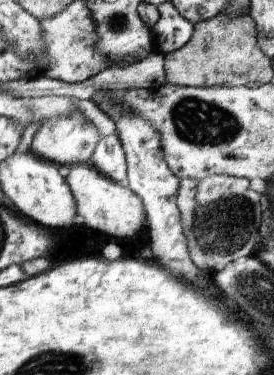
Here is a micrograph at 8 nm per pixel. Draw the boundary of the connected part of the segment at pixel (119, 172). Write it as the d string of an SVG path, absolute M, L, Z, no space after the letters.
M103 137L88 163L114 182L126 184L127 160L119 137Z

